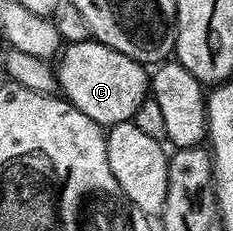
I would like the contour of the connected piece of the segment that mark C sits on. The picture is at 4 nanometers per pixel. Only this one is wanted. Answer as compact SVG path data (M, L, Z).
M91 37L79 43L66 43L56 59L58 91L84 117L92 117L104 129L133 120L136 109L148 98L151 72L132 57Z

